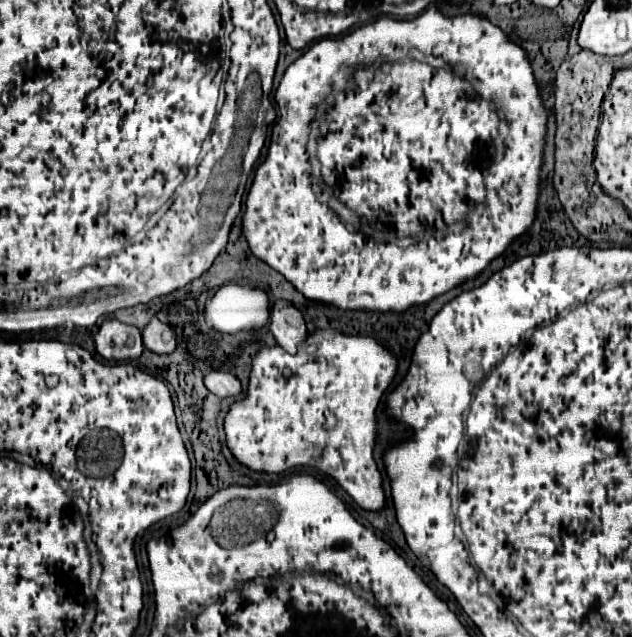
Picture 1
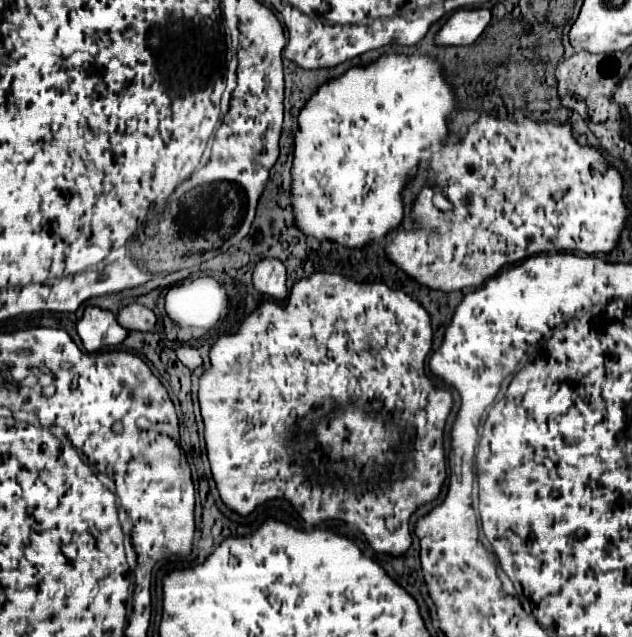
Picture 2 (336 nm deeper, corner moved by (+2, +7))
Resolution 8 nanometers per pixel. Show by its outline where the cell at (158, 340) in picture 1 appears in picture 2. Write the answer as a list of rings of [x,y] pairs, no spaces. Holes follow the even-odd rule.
[[[129,304],[129,306],[125,306],[125,308],[119,312],[117,322],[119,322],[125,330],[149,332],[149,330],[153,330],[157,318],[155,318],[153,310],[141,306],[141,304]]]

